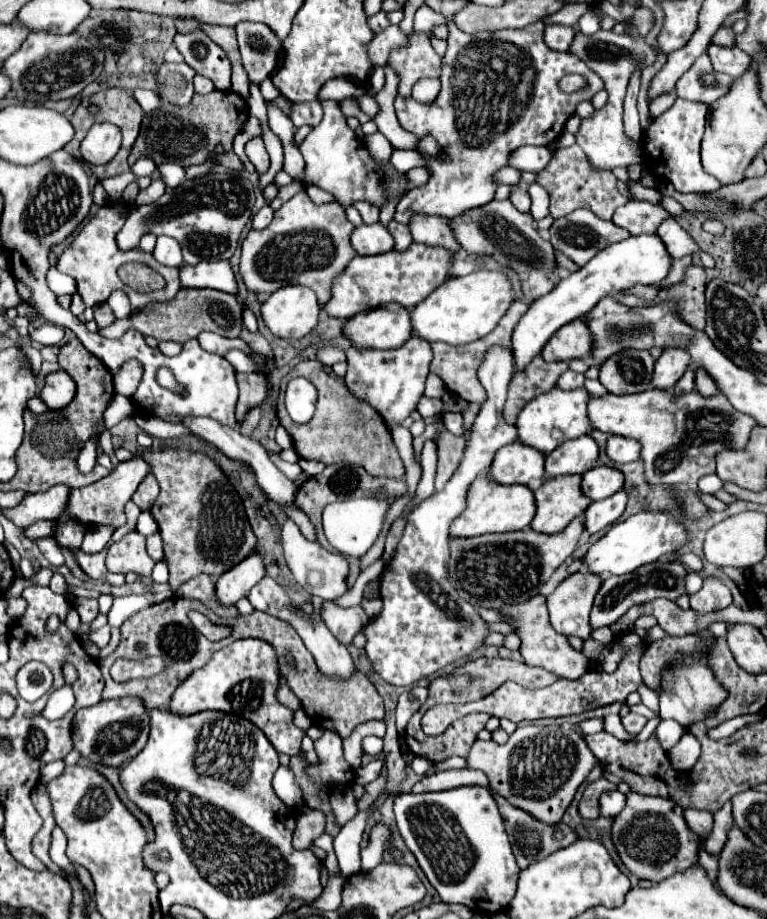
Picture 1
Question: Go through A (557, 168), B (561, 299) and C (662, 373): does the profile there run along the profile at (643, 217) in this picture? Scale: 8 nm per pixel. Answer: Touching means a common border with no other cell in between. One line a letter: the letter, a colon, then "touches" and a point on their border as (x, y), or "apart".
A: touches (617, 208)
B: touches (643, 233)
C: apart

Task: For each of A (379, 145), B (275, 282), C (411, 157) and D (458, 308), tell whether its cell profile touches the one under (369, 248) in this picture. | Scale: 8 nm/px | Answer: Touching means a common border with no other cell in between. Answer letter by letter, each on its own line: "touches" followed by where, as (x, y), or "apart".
A: apart
B: touches (350, 242)
C: apart
D: apart

